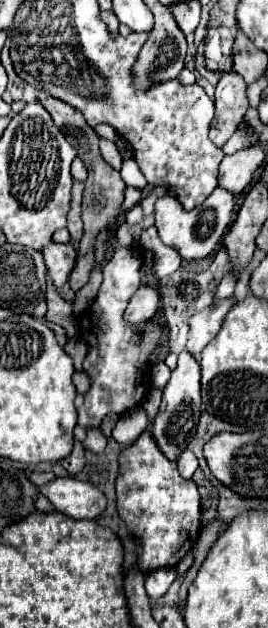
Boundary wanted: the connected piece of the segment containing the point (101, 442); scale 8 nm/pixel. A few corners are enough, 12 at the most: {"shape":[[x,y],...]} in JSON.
{"shape":[[86,428],[88,450],[104,450],[100,428]]}

